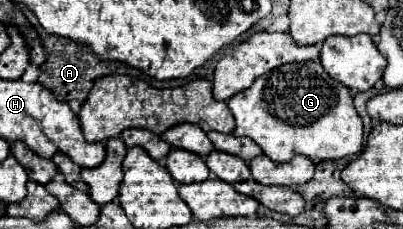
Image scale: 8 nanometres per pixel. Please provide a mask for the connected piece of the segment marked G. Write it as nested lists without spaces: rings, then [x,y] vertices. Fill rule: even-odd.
[[[321,62],[283,64],[259,76],[247,90],[227,102],[237,120],[235,136],[255,140],[273,162],[287,162],[297,154],[311,160],[355,156],[363,148],[363,122],[355,112],[351,92],[327,78]]]

